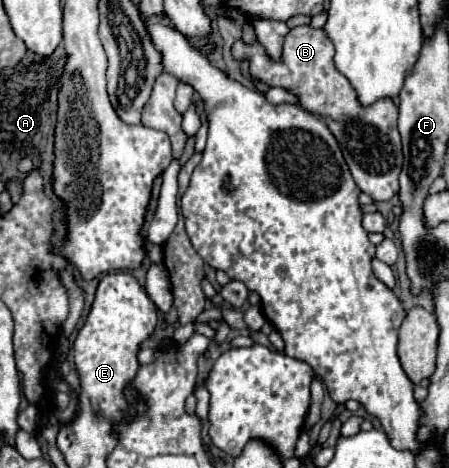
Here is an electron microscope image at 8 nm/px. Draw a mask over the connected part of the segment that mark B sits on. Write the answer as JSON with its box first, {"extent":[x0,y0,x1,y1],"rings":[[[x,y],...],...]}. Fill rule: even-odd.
{"extent":[233,25,403,201],"rings":[[[301,25],[295,27],[283,43],[283,59],[281,61],[271,61],[263,47],[259,43],[247,45],[243,41],[237,41],[233,45],[233,57],[237,59],[249,59],[251,63],[251,75],[255,79],[265,81],[267,85],[277,85],[277,87],[285,87],[291,93],[295,93],[299,97],[299,105],[311,113],[317,113],[325,119],[327,127],[331,129],[331,133],[335,135],[335,139],[341,145],[343,157],[349,165],[349,171],[357,183],[357,187],[367,193],[373,201],[389,201],[397,191],[399,191],[399,173],[401,173],[401,163],[403,163],[403,155],[401,155],[401,139],[399,139],[399,131],[397,131],[397,107],[391,99],[379,99],[377,103],[369,105],[369,107],[361,107],[357,101],[357,95],[353,91],[353,87],[349,85],[347,77],[341,75],[335,65],[333,65],[333,43],[327,39],[327,35],[321,29],[311,29],[309,25]]]}

